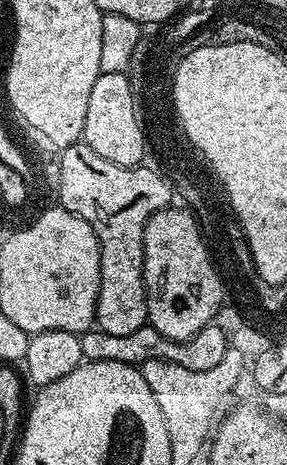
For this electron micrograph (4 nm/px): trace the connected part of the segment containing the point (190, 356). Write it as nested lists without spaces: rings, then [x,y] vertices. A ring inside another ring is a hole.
[[[148,324],[135,328],[128,336],[111,336],[99,328],[90,328],[80,335],[81,356],[84,361],[98,362],[99,360],[119,360],[120,362],[131,362],[140,364],[147,360],[167,360],[171,364],[179,364],[183,368],[191,368],[191,372],[207,372],[207,368],[213,368],[213,363],[221,358],[225,352],[225,339],[222,338],[220,330],[205,330],[204,334],[198,335],[196,342],[176,342],[163,332],[159,332]]]

